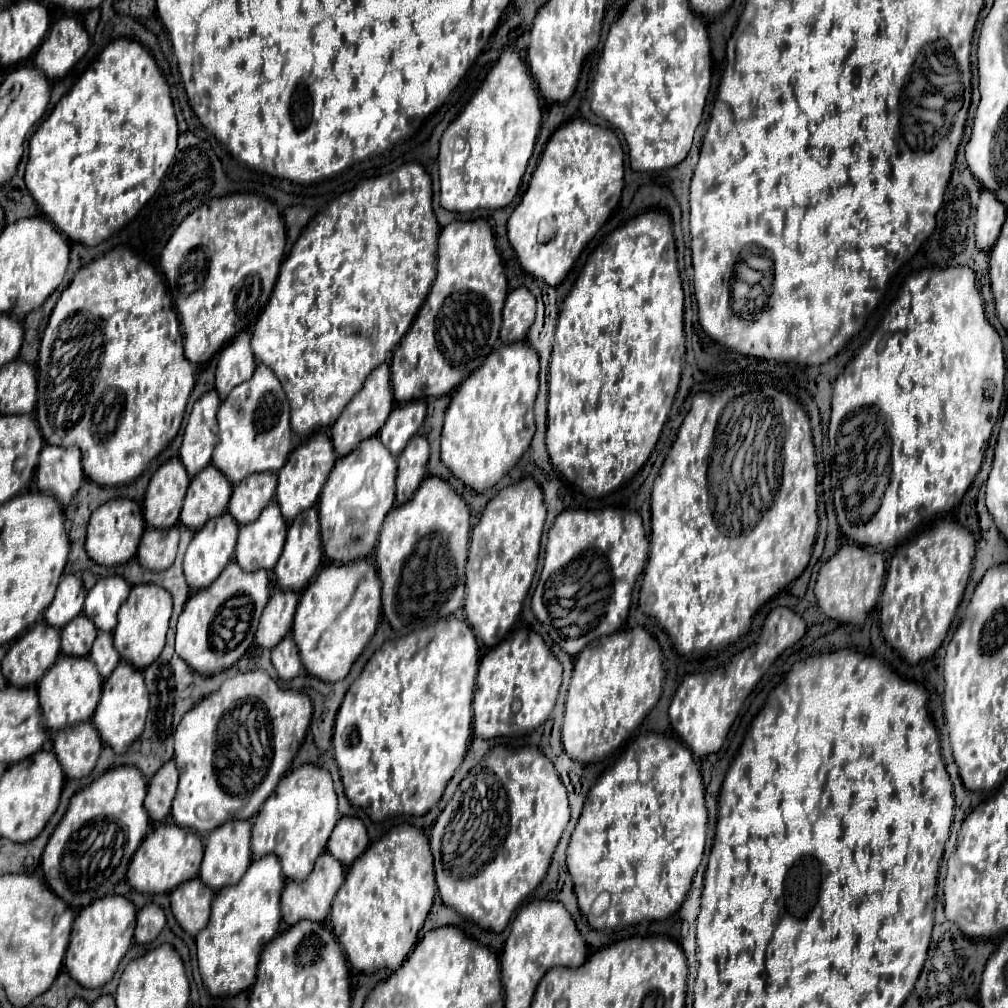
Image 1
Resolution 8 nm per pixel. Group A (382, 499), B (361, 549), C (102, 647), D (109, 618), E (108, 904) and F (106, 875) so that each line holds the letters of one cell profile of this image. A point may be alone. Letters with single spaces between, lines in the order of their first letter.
A B
C
D
E
F

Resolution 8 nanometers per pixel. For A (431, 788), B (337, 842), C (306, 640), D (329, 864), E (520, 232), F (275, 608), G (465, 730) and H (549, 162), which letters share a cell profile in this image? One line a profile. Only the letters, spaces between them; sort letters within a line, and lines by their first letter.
A G
B
C
D
E H
F

